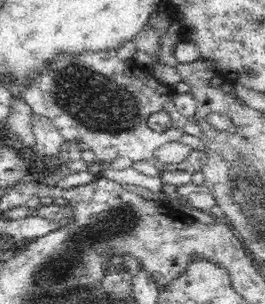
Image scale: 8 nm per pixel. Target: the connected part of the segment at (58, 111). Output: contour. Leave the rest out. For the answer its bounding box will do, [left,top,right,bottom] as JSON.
[19,47,209,175]

